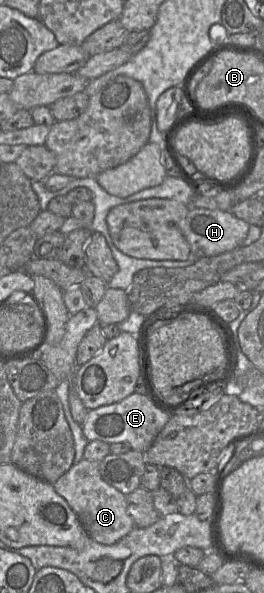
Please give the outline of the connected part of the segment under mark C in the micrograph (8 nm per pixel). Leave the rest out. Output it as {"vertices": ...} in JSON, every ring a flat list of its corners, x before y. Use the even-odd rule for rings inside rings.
{"vertices":[[85,458,74,463,53,483,53,487,66,500,89,538,103,545,112,545,126,536,135,524,128,513,126,496,103,480,99,463]]}

